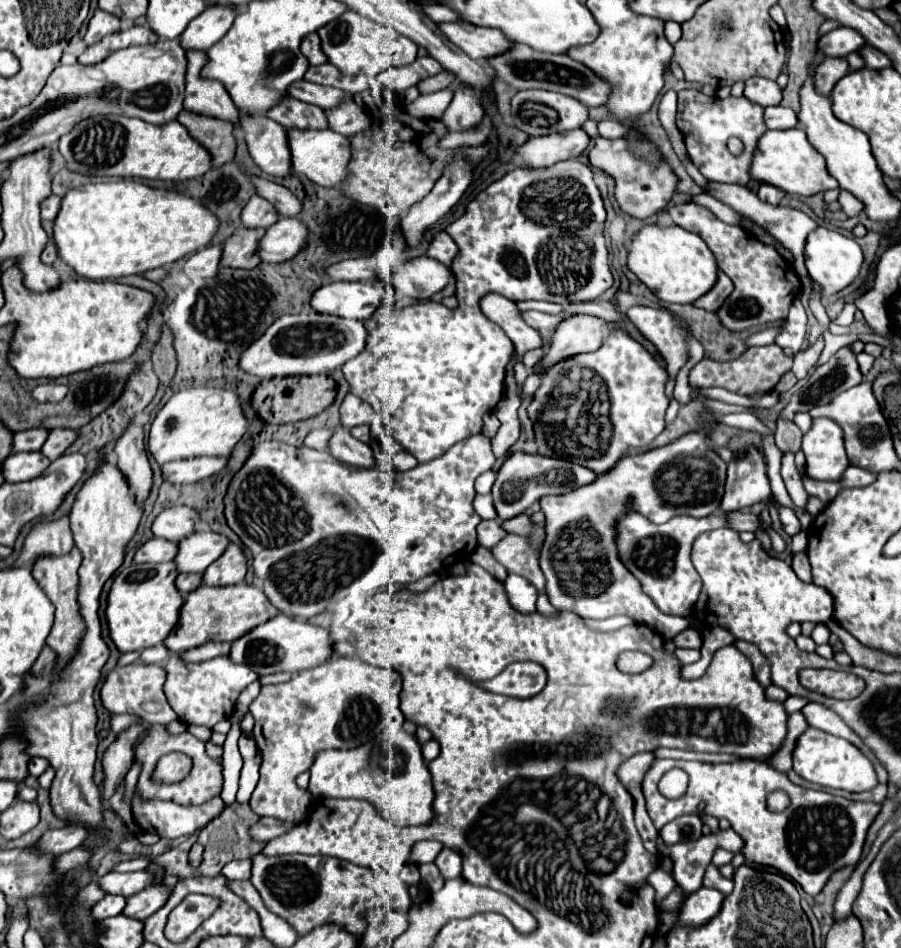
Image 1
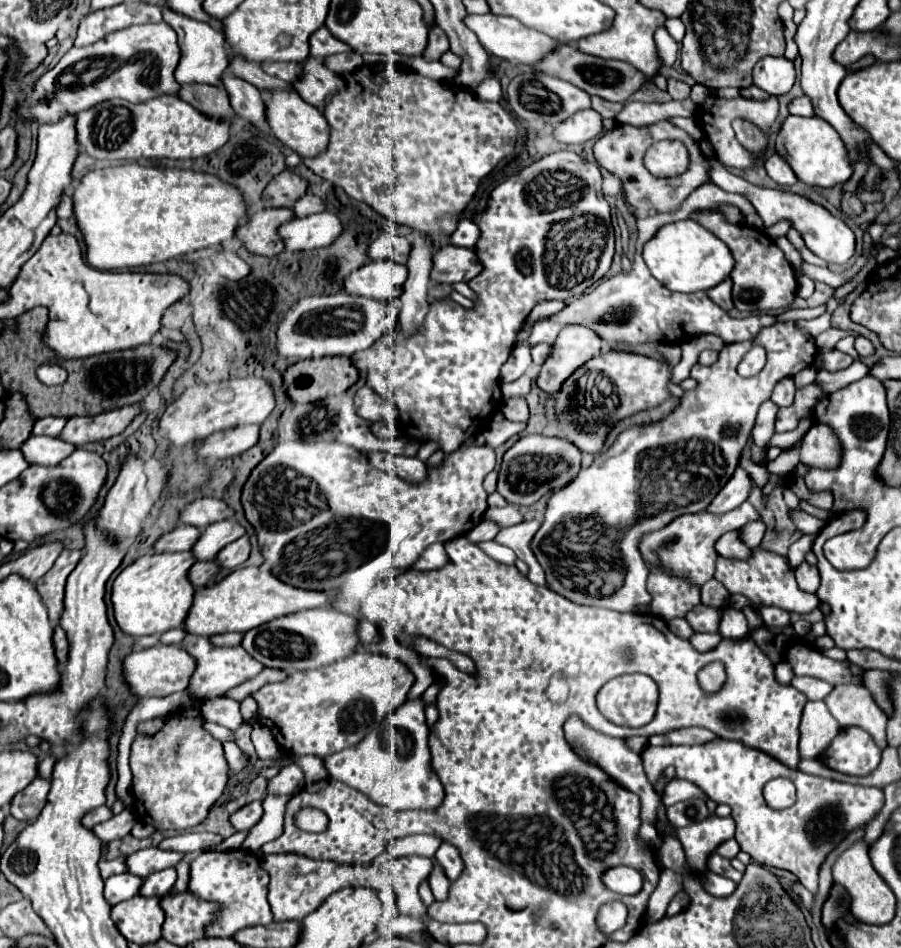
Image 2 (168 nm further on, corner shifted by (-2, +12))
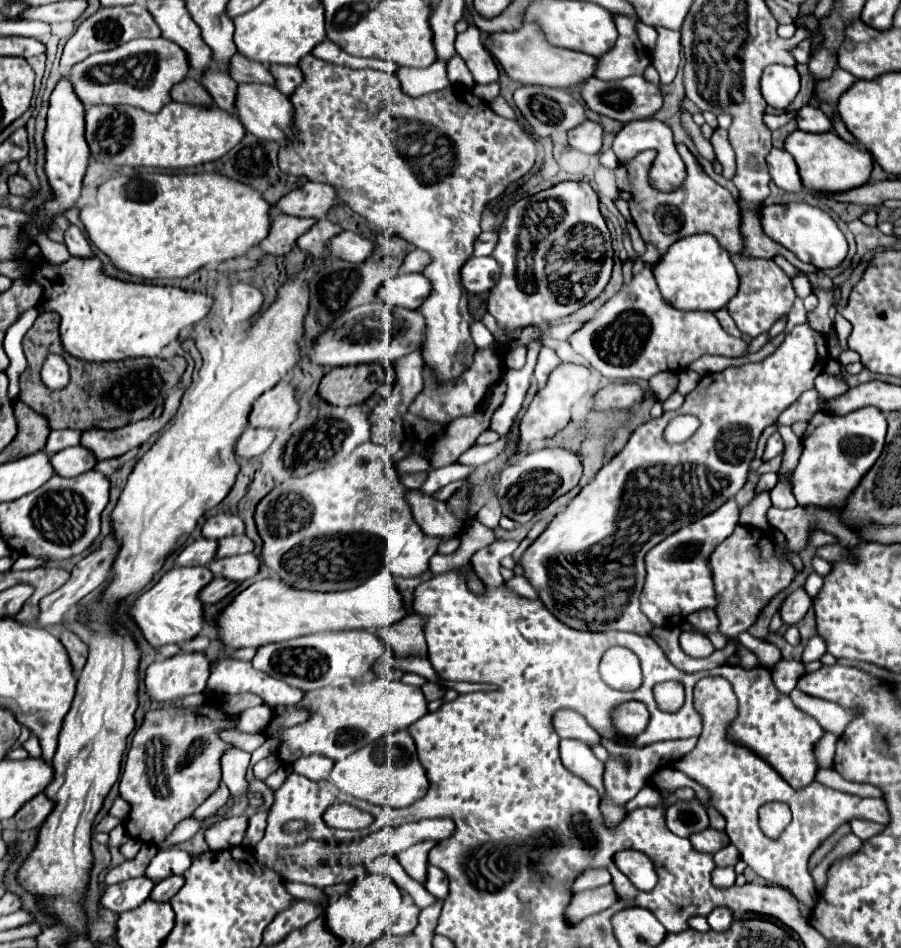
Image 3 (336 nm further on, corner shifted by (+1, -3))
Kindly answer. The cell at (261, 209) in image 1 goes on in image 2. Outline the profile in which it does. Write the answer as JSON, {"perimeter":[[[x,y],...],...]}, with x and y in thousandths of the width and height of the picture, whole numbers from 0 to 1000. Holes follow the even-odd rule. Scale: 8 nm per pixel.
{"perimeter":[[[317,180],[317,182],[311,182],[306,185],[300,195],[295,197],[293,206],[291,206],[291,212],[293,212],[293,218],[324,218],[331,208],[344,204],[342,199],[342,191],[324,180]]]}

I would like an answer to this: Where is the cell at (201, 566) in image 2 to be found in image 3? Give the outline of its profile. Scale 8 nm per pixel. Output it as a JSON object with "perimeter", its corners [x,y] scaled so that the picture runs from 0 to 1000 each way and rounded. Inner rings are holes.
{"perimeter":[[[236,610],[232,616],[228,616],[223,622],[221,622],[221,633],[225,637],[239,637],[243,635],[245,631],[250,631],[254,624],[261,622],[261,614],[254,614],[250,610]]]}

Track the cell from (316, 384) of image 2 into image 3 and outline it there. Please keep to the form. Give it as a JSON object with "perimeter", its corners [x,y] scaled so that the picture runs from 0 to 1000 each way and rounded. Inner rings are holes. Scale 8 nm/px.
{"perimeter":[[[396,384],[365,390],[352,405],[352,418],[370,428],[390,428],[407,422],[425,403],[432,401],[432,392],[423,384]]]}

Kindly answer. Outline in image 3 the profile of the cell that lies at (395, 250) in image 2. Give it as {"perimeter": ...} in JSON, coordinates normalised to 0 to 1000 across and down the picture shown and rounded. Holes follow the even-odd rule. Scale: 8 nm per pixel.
{"perimeter":[[[458,264],[447,274],[447,287],[469,287],[476,278],[476,270],[469,264]]]}

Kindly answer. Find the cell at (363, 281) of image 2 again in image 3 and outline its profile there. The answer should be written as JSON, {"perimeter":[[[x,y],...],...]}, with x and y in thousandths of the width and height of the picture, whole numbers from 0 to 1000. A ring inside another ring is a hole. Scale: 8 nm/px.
{"perimeter":[[[443,289],[436,295],[427,297],[418,312],[434,323],[463,327],[465,321],[474,314],[478,302],[474,300],[474,293],[467,289]]]}

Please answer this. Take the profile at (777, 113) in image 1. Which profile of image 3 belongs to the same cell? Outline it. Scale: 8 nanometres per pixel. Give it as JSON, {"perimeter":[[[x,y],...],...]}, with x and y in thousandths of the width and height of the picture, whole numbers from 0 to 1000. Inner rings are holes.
{"perimeter":[[[891,112],[887,116],[885,131],[891,139],[918,139],[925,135],[920,124],[909,114],[902,114],[902,112]]]}

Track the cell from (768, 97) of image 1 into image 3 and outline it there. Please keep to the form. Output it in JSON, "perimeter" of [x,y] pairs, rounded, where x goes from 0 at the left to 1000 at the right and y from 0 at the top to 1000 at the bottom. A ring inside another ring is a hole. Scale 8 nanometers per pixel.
{"perimeter":[[[851,70],[845,80],[845,99],[856,114],[873,114],[887,97],[887,78],[876,70]]]}

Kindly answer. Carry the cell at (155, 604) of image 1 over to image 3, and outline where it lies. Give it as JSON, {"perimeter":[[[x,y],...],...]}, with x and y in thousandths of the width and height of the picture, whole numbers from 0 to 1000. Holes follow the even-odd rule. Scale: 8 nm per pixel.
{"perimeter":[[[192,597],[188,603],[183,603],[172,618],[168,618],[163,624],[152,629],[145,637],[145,652],[150,654],[152,662],[156,665],[159,673],[170,681],[183,681],[183,679],[203,679],[221,669],[225,662],[225,641],[221,637],[219,624],[236,610],[234,601],[230,597],[213,597],[202,599]]]}

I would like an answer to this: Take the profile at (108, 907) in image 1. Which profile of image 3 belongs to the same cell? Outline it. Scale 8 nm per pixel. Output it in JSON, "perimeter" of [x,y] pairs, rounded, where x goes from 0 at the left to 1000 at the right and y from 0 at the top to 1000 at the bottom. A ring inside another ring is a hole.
{"perimeter":[[[161,924],[139,928],[139,930],[119,935],[110,951],[119,960],[123,960],[128,964],[137,964],[137,962],[148,960],[150,956],[159,954],[165,947],[165,941],[168,941],[170,935],[172,935],[172,930],[163,928]]]}

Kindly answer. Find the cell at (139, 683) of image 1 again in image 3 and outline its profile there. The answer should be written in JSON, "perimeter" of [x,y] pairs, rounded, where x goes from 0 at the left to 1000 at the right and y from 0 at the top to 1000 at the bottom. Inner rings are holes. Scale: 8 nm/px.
{"perimeter":[[[199,688],[183,696],[172,696],[161,711],[165,736],[192,741],[196,736],[228,728],[232,715],[232,696],[223,688]]]}

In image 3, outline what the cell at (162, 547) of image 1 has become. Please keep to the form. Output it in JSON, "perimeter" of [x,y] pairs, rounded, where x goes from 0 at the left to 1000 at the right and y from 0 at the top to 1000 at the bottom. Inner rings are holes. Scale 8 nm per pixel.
{"perimeter":[[[219,568],[210,576],[201,580],[201,584],[194,589],[194,597],[225,597],[232,595],[239,586],[241,572],[239,570],[228,570]]]}

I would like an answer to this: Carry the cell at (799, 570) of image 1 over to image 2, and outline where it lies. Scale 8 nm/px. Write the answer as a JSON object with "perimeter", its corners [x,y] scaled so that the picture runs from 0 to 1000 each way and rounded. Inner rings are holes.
{"perimeter":[[[892,592],[892,594],[883,600],[881,609],[883,609],[883,615],[886,615],[886,619],[888,619],[890,623],[895,623],[895,626],[906,626],[908,617],[910,617],[910,604],[908,604],[908,600],[906,600],[903,596],[897,596],[897,594]]]}

